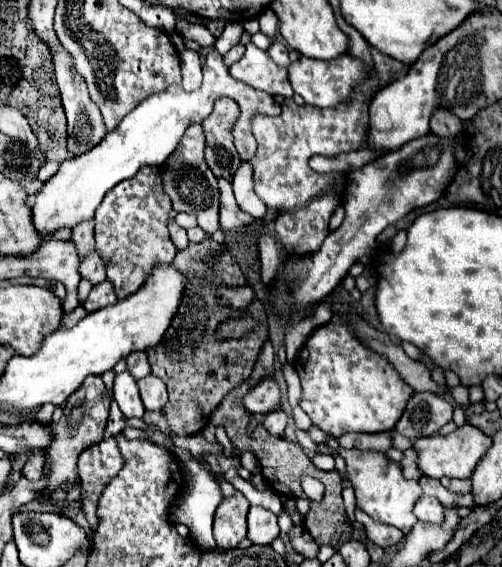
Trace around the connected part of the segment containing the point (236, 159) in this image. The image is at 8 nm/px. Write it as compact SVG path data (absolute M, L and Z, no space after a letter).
M218 99L214 111L208 119L202 121L206 135L206 163L216 177L232 181L242 159L234 149L230 127L238 117L238 105L232 99Z

